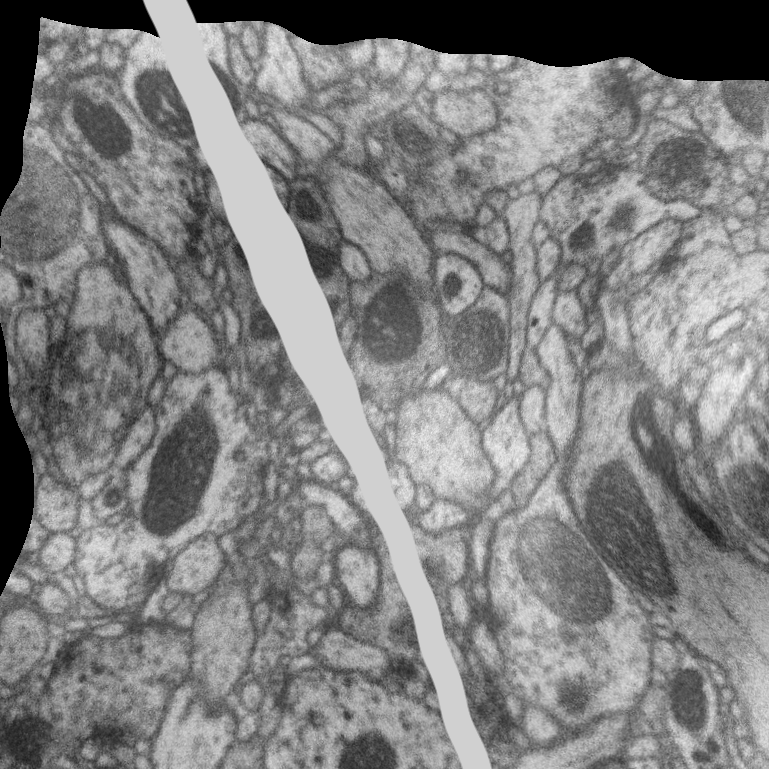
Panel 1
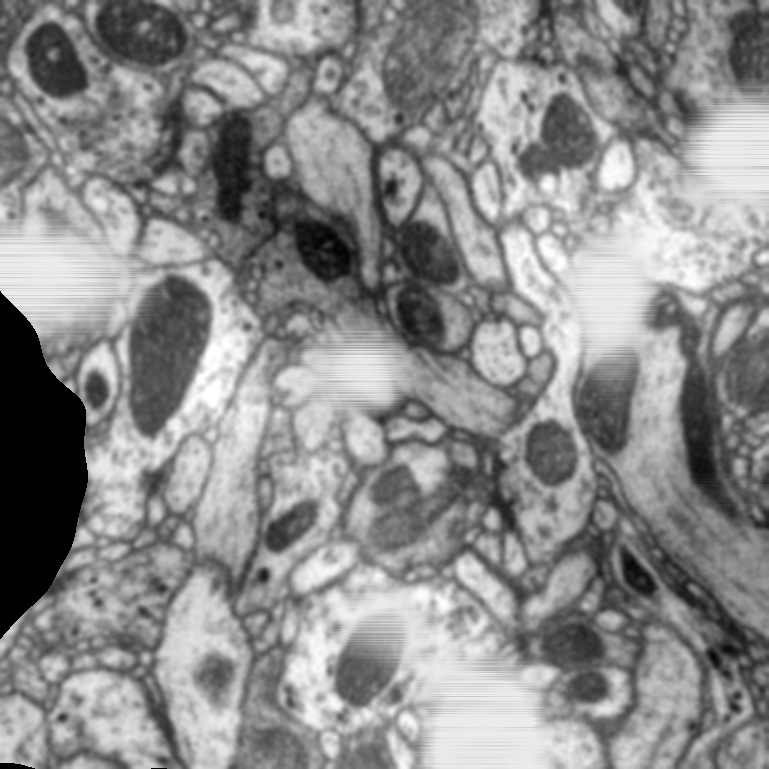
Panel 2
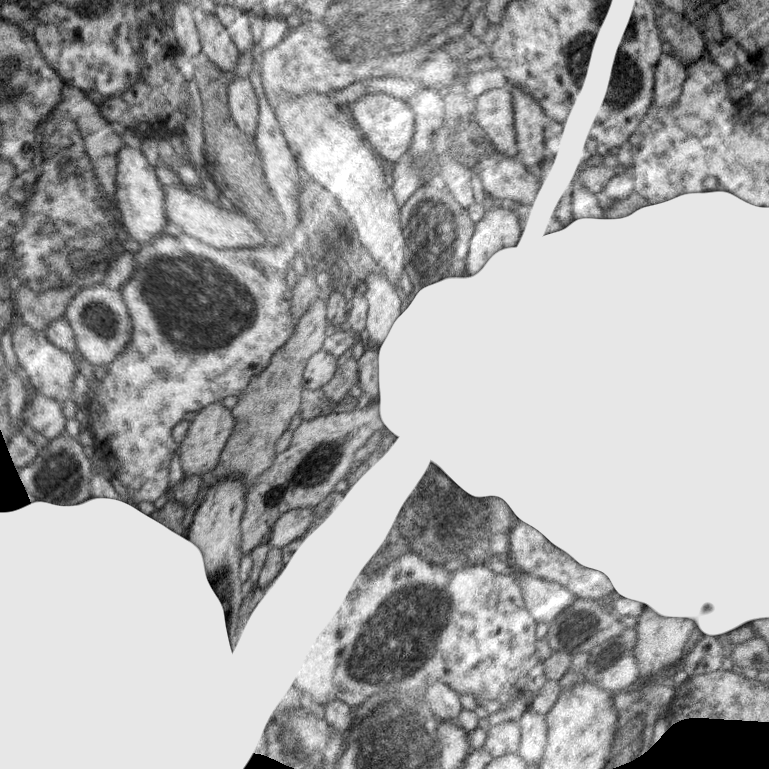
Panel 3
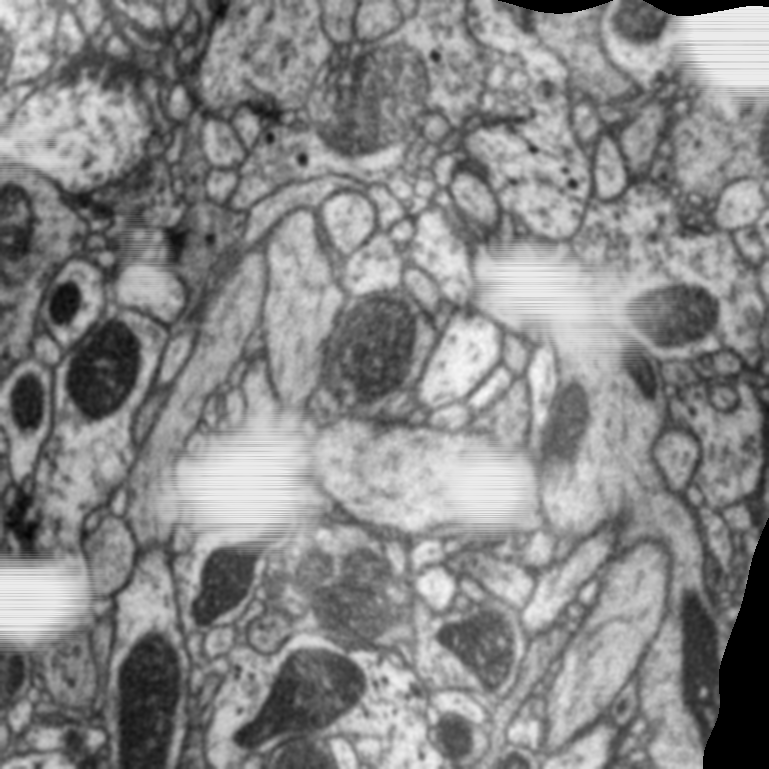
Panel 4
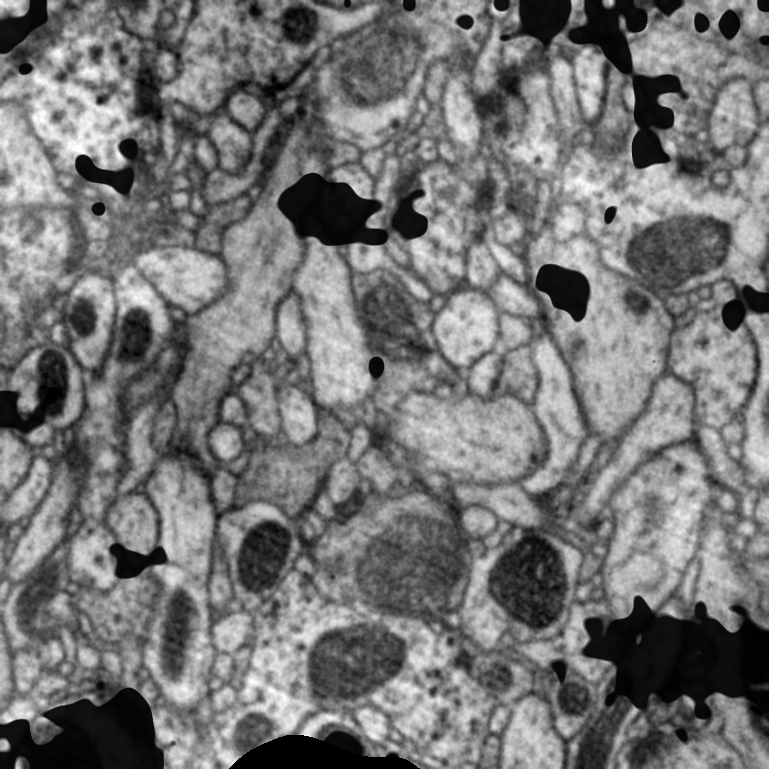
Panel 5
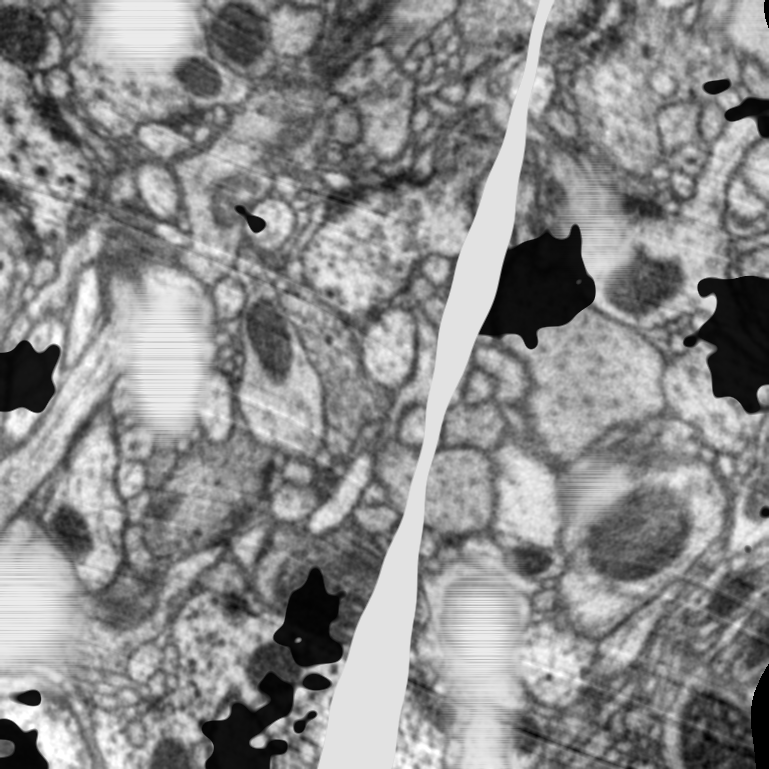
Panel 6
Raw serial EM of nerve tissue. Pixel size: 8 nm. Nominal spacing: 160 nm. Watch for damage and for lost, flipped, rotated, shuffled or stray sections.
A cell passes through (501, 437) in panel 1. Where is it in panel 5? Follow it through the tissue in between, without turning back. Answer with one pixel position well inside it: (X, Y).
(467, 327)

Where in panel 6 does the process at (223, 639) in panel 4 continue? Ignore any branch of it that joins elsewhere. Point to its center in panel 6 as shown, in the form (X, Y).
(142, 665)

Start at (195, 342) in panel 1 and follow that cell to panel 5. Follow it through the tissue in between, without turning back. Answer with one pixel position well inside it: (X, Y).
(188, 279)

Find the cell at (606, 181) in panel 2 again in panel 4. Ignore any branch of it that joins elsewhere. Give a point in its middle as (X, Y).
(611, 178)

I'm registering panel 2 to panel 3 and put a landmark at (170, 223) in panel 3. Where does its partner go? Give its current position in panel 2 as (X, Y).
(156, 256)

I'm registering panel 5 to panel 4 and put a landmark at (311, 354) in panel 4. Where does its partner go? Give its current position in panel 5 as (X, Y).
(339, 317)

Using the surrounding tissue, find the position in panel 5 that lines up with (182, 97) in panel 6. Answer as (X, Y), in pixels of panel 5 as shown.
(288, 55)

